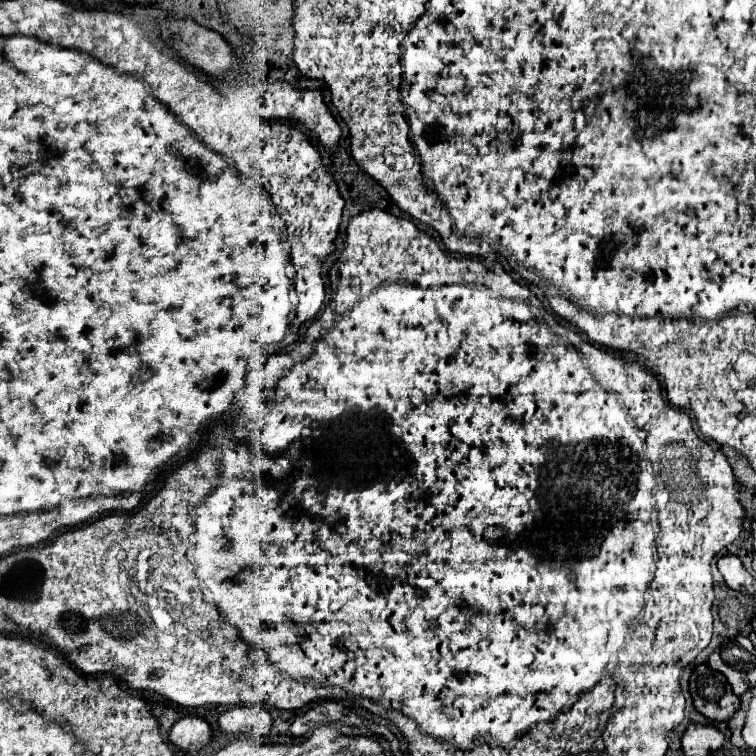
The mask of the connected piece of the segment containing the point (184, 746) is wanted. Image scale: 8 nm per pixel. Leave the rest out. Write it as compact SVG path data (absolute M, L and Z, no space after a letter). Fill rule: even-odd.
M184 717L174 723L170 731L170 741L186 753L194 753L204 749L210 743L210 727L206 721L198 717Z

